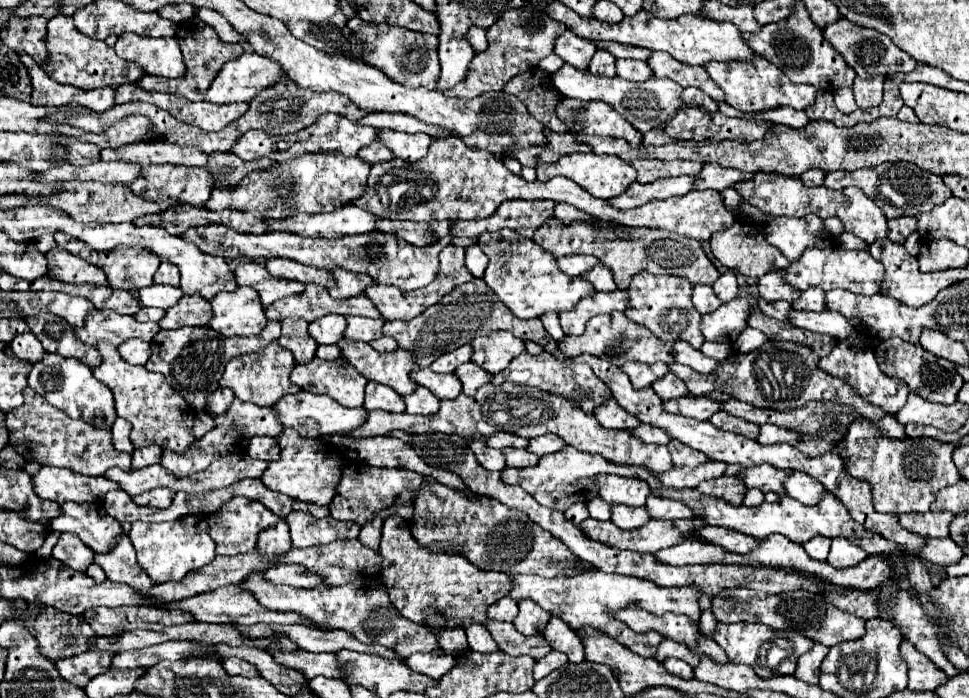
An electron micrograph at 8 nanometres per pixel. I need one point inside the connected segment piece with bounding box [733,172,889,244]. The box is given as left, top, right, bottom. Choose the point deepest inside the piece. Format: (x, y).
(777, 195)

